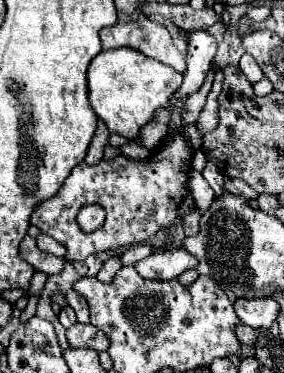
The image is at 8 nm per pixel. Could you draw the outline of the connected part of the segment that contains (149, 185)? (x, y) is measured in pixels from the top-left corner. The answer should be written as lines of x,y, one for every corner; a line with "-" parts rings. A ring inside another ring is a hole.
182,135
166,137
160,149
154,153
152,161
140,165
124,155
114,157
112,161
102,161
98,173
98,165
80,163
72,169
68,179
56,197
44,201
32,213
32,225
36,225
42,233
58,239
66,245
68,261
84,261
88,255
128,247
134,243
144,243
160,229
170,227
176,217
176,209
180,201
188,193
188,163
192,159
192,147
-
86,203
100,203
106,209
104,227
80,237
80,227
76,223
76,213

